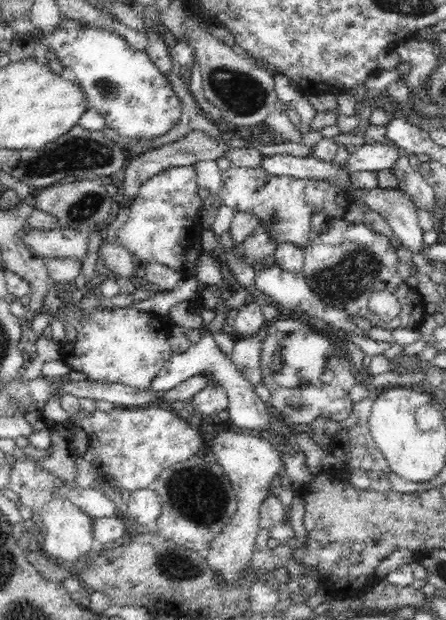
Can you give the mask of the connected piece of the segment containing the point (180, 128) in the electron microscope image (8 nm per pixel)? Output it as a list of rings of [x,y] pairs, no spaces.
[[[172,71],[169,75],[169,81],[175,95],[182,105],[182,115],[180,121],[164,136],[159,136],[150,141],[148,148],[157,149],[163,145],[169,145],[183,139],[194,130],[207,133],[212,138],[221,138],[221,132],[218,125],[208,118],[198,106],[194,94],[182,81],[177,72]]]

